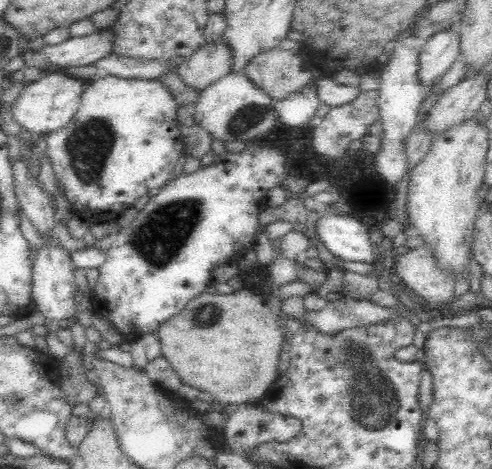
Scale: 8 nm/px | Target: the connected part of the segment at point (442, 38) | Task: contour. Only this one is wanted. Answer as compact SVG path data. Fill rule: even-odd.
M457 27L434 34L419 52L418 79L424 90L438 81L460 57Z

